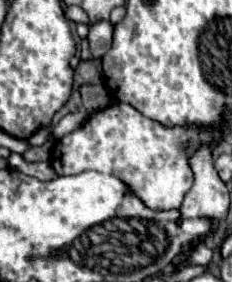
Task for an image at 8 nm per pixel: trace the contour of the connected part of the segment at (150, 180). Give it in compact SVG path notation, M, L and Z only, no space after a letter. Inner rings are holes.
M114 103L102 111L92 113L86 123L78 127L78 131L62 137L56 143L56 151L60 155L62 175L76 175L86 169L114 175L146 207L154 211L166 211L178 209L184 193L192 187L194 177L188 167L188 157L202 143L210 141L212 133L208 129L164 127L126 103Z

